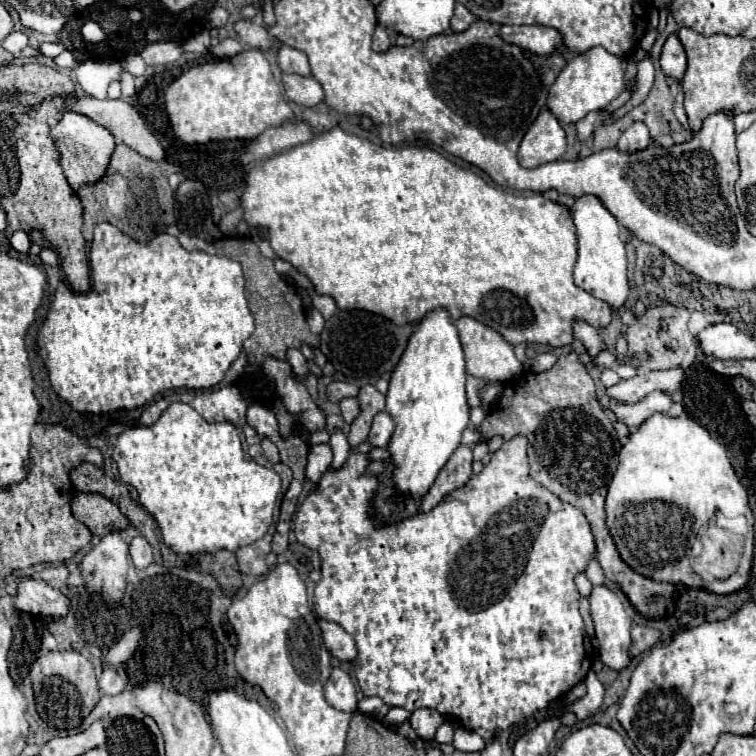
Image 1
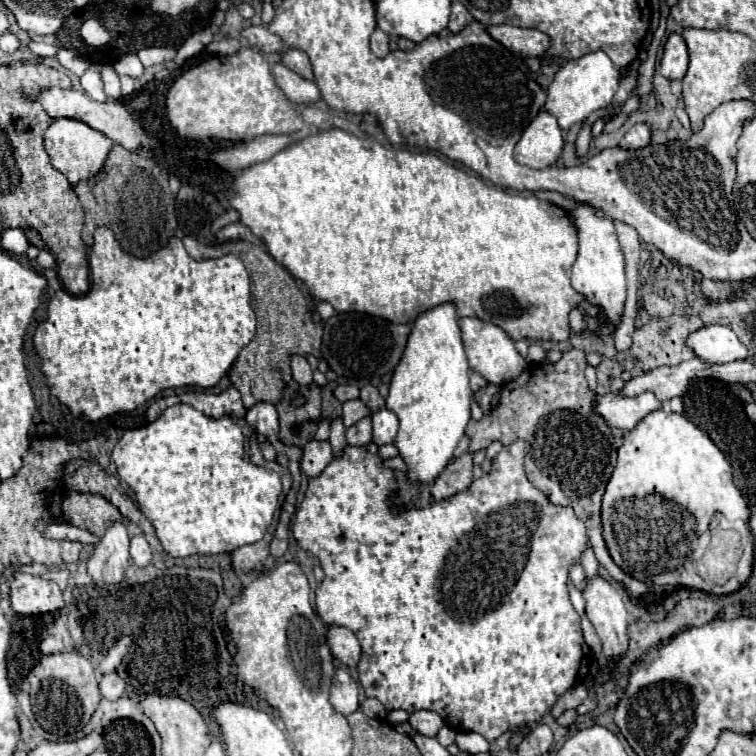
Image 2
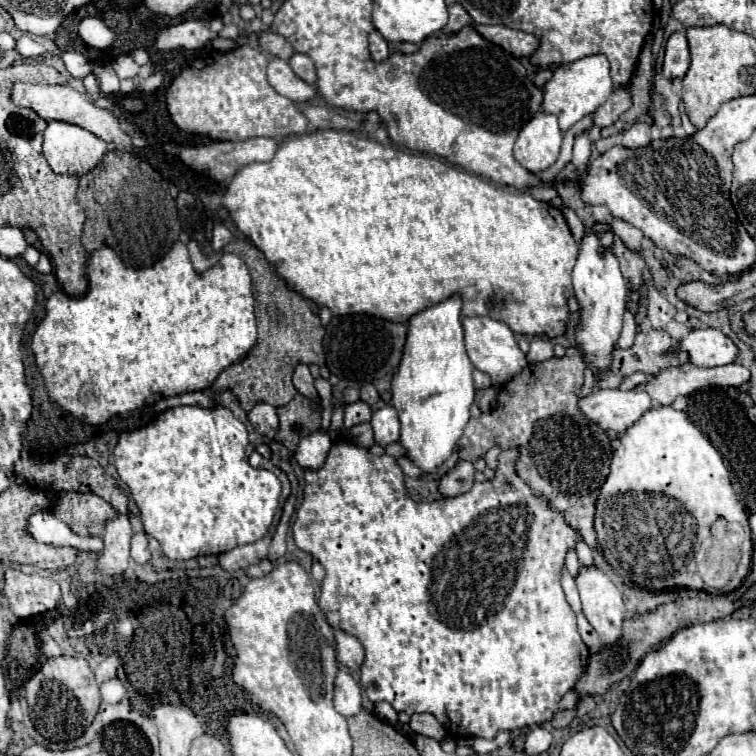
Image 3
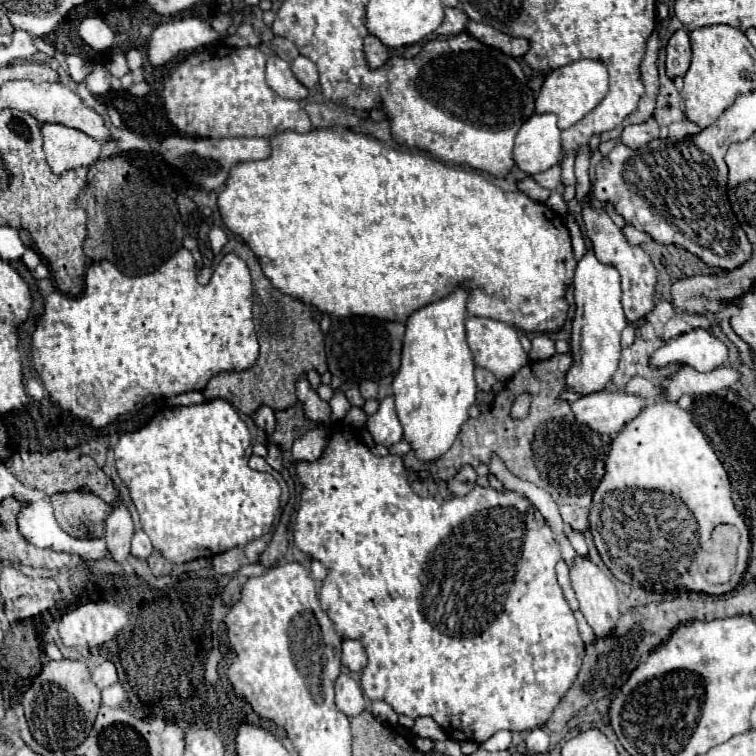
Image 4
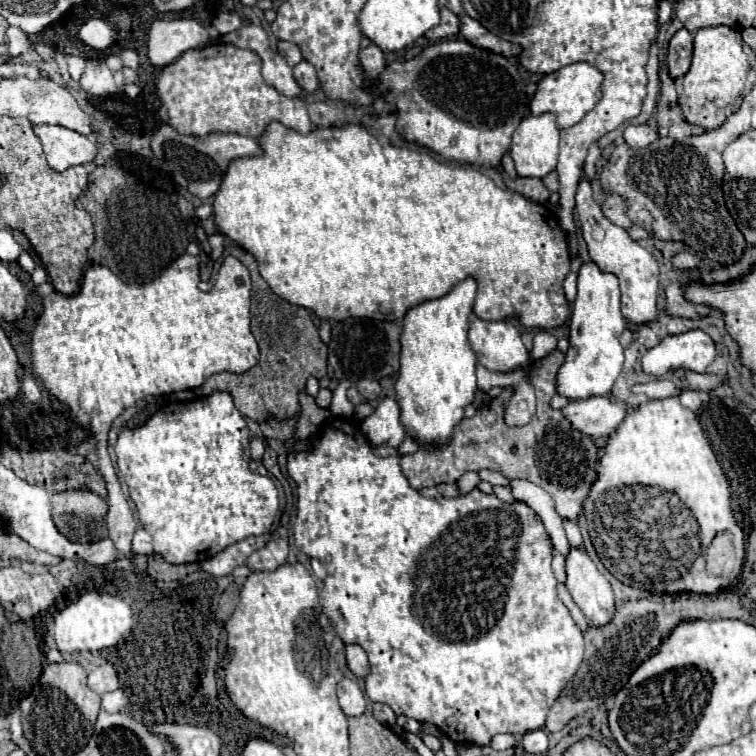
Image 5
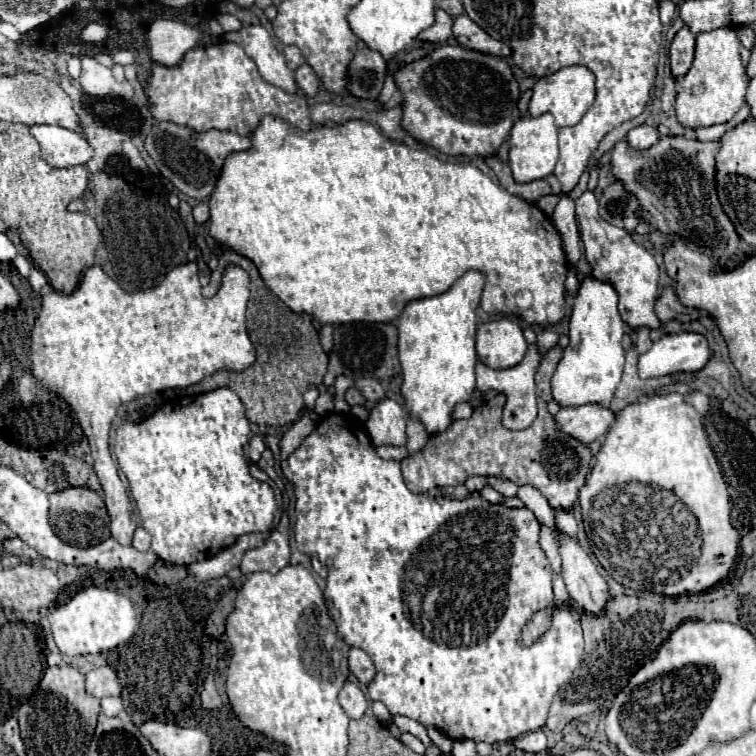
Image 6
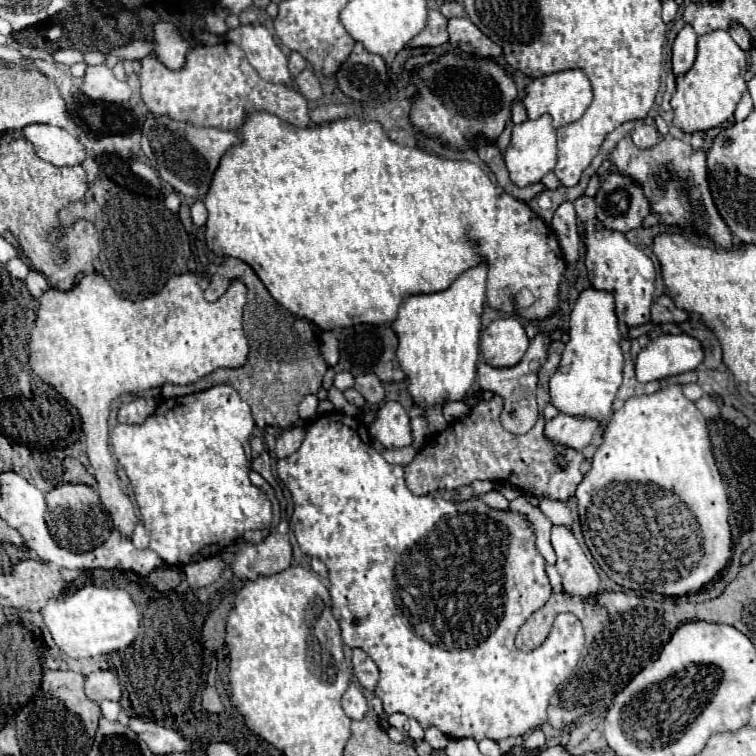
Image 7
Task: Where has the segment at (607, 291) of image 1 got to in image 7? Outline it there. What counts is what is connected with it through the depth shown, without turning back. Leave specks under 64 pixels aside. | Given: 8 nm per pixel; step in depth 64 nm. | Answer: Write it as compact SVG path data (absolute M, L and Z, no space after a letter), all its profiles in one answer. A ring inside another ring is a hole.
M592 286L582 290L570 314L570 340L564 346L556 374L550 378L550 398L560 412L590 416L600 422L610 416L612 400L622 384L624 356L620 350L620 338L614 296Z

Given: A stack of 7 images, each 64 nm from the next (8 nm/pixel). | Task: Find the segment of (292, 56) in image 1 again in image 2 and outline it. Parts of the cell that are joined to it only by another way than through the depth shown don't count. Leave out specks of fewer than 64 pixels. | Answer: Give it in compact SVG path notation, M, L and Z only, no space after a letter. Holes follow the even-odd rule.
M288 48L284 54L282 54L282 64L286 68L290 68L292 72L300 74L302 78L306 80L312 80L312 66L310 66L310 60L306 56L306 52L302 50L294 50L294 48Z

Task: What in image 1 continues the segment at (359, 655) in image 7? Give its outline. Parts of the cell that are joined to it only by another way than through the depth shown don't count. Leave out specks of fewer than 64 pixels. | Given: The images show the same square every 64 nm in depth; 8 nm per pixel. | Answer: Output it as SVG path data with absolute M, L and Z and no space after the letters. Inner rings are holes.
M318 620L318 626L322 630L322 642L334 658L348 660L348 662L356 658L354 638L344 628L340 628L334 622L326 622L326 620Z

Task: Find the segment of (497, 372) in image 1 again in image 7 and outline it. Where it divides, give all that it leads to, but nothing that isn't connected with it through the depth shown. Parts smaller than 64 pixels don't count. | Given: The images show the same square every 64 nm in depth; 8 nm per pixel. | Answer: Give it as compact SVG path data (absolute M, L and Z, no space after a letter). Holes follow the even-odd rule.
M500 318L486 326L480 334L480 352L486 364L496 368L516 366L530 340L516 318Z

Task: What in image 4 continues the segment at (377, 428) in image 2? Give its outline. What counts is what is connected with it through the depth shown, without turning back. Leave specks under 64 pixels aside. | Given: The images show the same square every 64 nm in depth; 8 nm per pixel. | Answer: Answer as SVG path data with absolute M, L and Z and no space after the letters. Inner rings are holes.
M386 396L380 402L380 408L376 414L372 414L366 422L366 428L372 432L374 442L382 446L392 446L394 442L402 440L402 426L398 422L396 410L394 410L394 398Z

